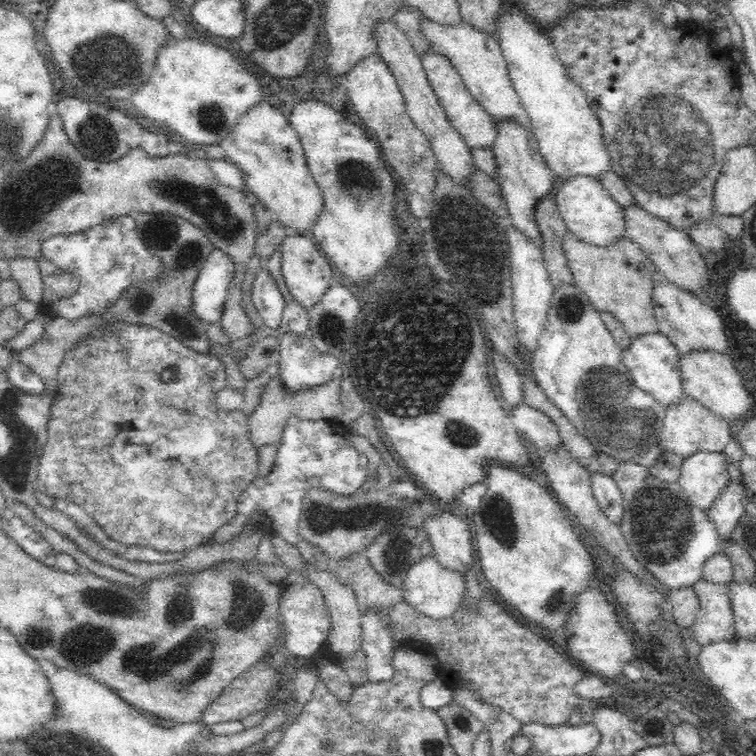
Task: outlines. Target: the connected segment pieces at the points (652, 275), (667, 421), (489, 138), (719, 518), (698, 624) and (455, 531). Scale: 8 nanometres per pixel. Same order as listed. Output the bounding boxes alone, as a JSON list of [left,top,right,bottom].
[[562,232,658,340],[660,396,734,458],[422,52,498,150],[706,482,748,544],[692,578,736,646],[422,510,474,578]]

